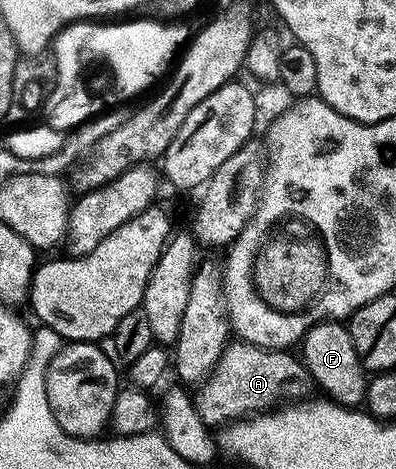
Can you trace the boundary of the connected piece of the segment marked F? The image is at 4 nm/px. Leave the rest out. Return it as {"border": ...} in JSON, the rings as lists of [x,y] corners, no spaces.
{"border":[[[343,322],[318,324],[304,338],[301,345],[301,360],[307,367],[314,387],[323,391],[334,403],[345,408],[358,409],[366,401],[369,373],[363,367],[357,354],[355,339],[351,337],[350,327]]]}

